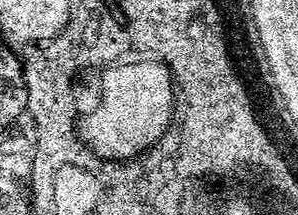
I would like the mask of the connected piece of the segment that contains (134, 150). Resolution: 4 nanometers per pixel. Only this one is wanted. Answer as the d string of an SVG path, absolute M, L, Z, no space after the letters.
M155 58L142 59L106 67L101 72L101 94L95 108L89 112L87 110L78 119L77 129L81 142L100 159L121 161L121 154L126 154L129 159L138 157L148 148L145 142L152 146L152 140L160 139L169 127L175 105L172 75L162 61Z

